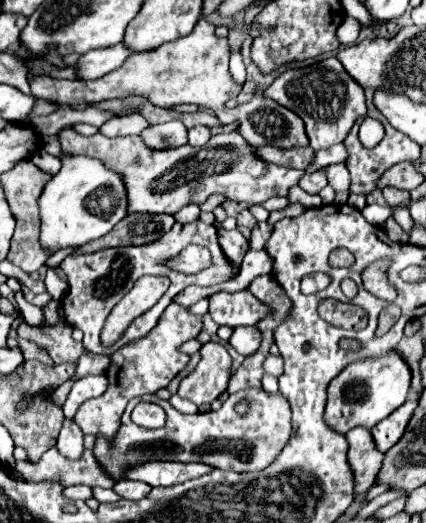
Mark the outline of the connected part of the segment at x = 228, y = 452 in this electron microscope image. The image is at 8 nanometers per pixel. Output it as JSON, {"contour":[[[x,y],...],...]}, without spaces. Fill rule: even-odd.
{"contour":[[[250,387],[232,393],[218,411],[194,413],[194,415],[176,411],[168,401],[156,395],[142,395],[130,401],[130,405],[122,415],[122,425],[110,443],[106,443],[102,437],[96,439],[94,455],[116,481],[124,477],[124,469],[144,461],[182,461],[182,463],[200,461],[200,463],[208,463],[210,467],[230,469],[236,473],[260,471],[268,467],[288,443],[292,435],[290,419],[292,417],[290,417],[288,399],[280,391],[268,393],[262,387]],[[243,400],[250,403],[250,413],[238,415],[234,411],[234,405]],[[138,401],[150,401],[166,409],[166,425],[160,429],[146,429],[132,423],[130,413]]]}

